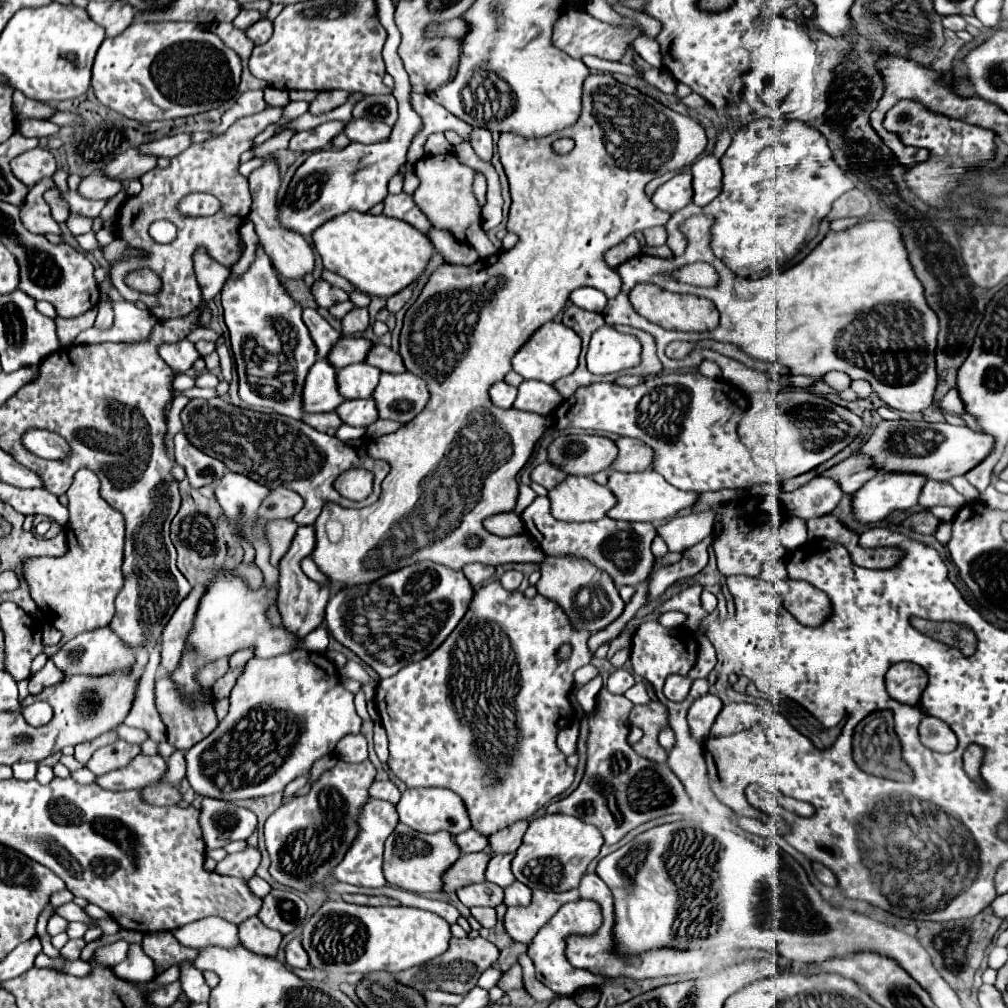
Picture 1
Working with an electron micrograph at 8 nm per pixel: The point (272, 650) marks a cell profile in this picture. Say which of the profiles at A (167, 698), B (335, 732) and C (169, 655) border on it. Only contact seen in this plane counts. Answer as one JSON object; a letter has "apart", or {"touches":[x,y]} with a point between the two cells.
{"A":{"touches":[176,686]},"B":{"touches":[272,656]},"C":{"touches":[190,628]}}

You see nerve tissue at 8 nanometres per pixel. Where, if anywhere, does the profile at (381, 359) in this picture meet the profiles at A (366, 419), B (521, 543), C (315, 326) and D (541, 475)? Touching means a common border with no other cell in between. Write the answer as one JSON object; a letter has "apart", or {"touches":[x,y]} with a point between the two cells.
{"A":"apart","B":{"touches":[402,361]},"C":"apart","D":"apart"}

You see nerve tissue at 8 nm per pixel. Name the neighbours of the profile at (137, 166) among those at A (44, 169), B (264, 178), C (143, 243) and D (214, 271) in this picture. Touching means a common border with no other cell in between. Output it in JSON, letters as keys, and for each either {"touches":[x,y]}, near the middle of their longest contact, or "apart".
{"A":"apart","B":"apart","C":{"touches":[149,170]},"D":"apart"}

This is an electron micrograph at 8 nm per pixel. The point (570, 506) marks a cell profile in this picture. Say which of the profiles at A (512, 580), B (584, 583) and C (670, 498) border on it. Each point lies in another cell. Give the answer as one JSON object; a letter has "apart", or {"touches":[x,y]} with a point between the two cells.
{"A":"apart","B":"apart","C":{"touches":[613,496]}}

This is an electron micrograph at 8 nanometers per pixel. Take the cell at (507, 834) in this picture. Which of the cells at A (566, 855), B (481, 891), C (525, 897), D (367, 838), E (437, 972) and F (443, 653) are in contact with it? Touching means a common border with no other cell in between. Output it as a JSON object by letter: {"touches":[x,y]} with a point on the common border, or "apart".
{"A":{"touches":[523,837]},"B":"apart","C":"apart","D":"apart","E":"apart","F":{"touches":[508,826]}}

